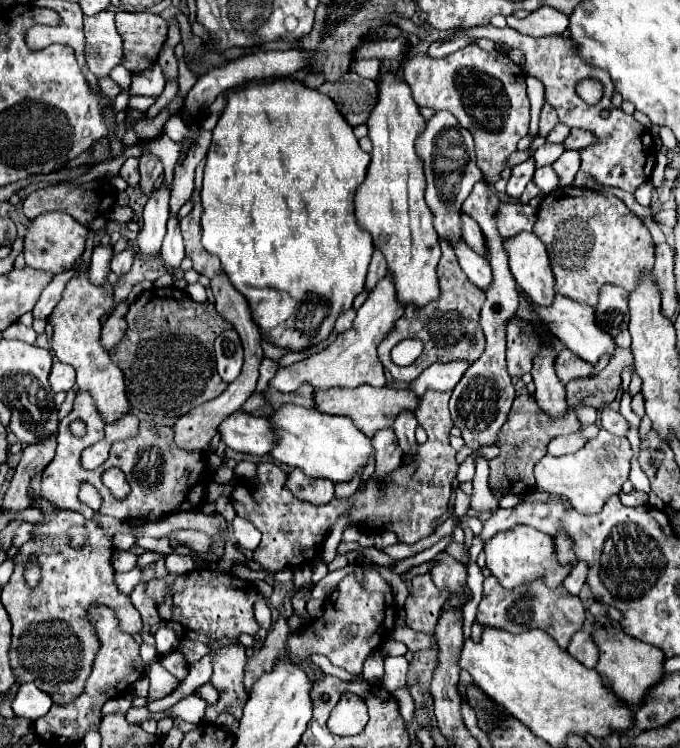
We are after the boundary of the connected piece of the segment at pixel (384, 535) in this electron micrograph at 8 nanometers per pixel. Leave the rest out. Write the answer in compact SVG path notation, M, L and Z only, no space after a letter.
M382 531L375 536L375 544L374 547L377 549L384 548L388 545L391 545L397 542L396 535L390 531Z

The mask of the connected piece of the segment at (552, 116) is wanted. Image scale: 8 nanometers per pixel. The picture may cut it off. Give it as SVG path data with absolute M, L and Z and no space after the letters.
M543 104L543 108L541 108L541 118L539 118L539 136L545 138L557 122L559 122L559 118L557 118L557 112L553 112L553 106Z

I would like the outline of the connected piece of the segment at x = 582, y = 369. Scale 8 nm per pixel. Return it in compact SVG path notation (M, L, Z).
M563 348L557 356L557 362L555 362L555 370L557 370L557 376L561 378L563 384L567 384L569 380L573 378L581 378L581 376L591 376L593 374L593 364L581 360L577 354L569 352L567 348Z

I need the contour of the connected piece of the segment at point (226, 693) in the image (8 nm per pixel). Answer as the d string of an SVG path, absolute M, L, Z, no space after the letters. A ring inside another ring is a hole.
M231 644L213 652L213 676L211 684L219 692L219 702L208 705L205 721L214 723L223 710L229 710L237 720L245 700L249 698L243 688L243 668L245 668L245 648L241 644Z

